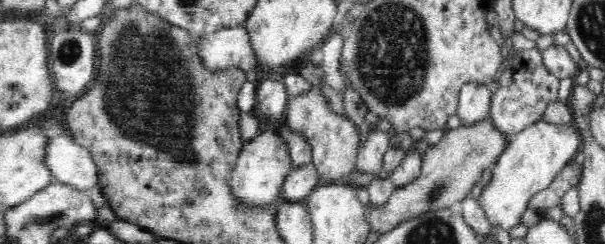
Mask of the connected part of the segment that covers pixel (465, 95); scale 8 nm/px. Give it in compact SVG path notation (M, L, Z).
M468 81L459 92L459 104L457 115L461 124L470 125L471 122L481 121L490 116L492 92L486 85L478 84L476 81Z

